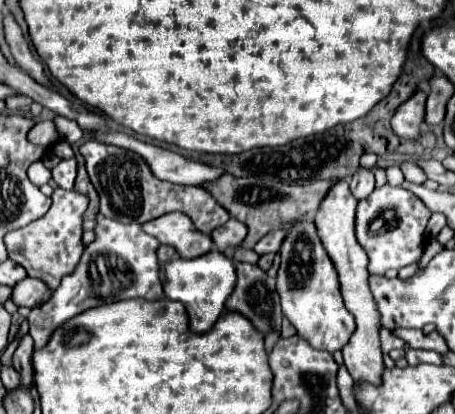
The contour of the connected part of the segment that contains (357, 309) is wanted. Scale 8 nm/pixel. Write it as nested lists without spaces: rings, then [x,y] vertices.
[[[339,180],[329,190],[325,200],[321,202],[321,208],[317,210],[317,216],[315,216],[315,226],[317,226],[317,234],[321,238],[321,244],[325,246],[329,258],[333,260],[333,264],[337,268],[345,306],[349,308],[349,312],[355,316],[355,322],[357,322],[357,330],[353,332],[349,346],[343,348],[345,366],[355,382],[381,384],[381,374],[385,372],[381,344],[379,344],[381,314],[377,314],[377,302],[373,302],[373,294],[369,290],[369,270],[367,270],[369,258],[367,258],[365,250],[361,250],[361,244],[357,242],[357,238],[353,234],[355,208],[357,208],[357,200],[349,192],[349,184],[345,180]]]

